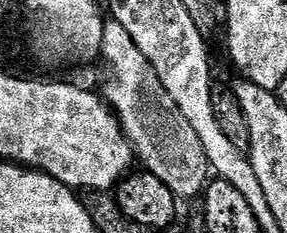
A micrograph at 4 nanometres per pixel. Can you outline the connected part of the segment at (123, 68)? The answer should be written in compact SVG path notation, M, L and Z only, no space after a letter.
M111 20L105 21L100 53L116 77L110 79L108 87L102 90L103 97L119 118L120 127L124 129L139 165L141 162L147 173L158 176L158 180L174 192L177 200L199 199L210 181L206 151L186 116L178 112L178 104L174 104L170 92L162 88L162 80L158 80L158 72L154 72L150 60L146 60L138 44L130 40L130 32Z

